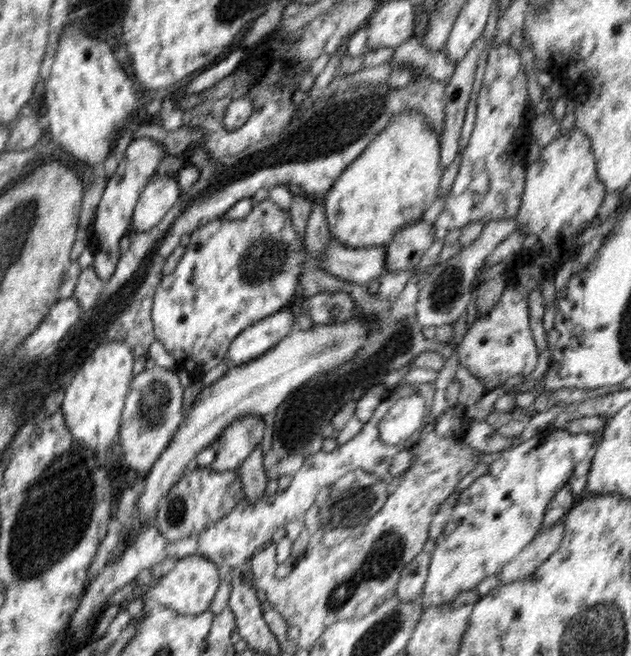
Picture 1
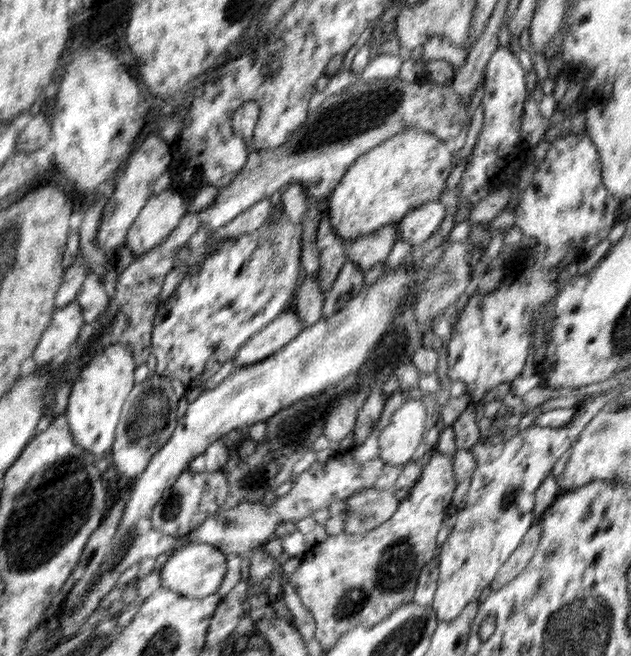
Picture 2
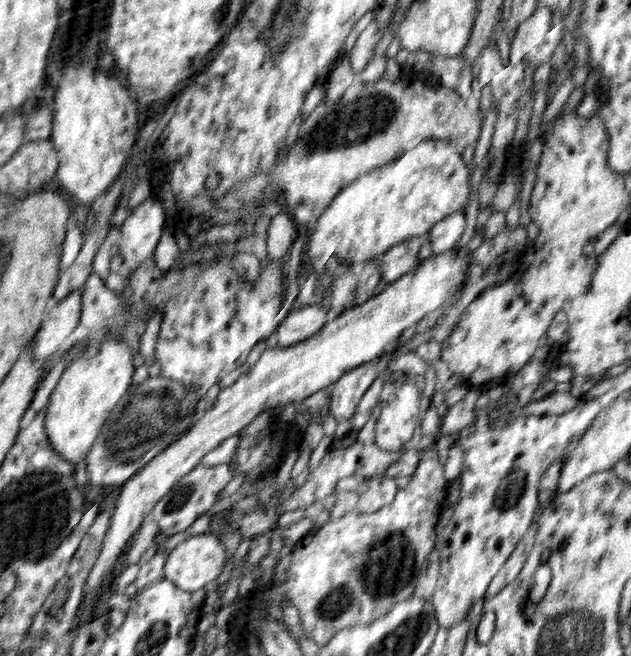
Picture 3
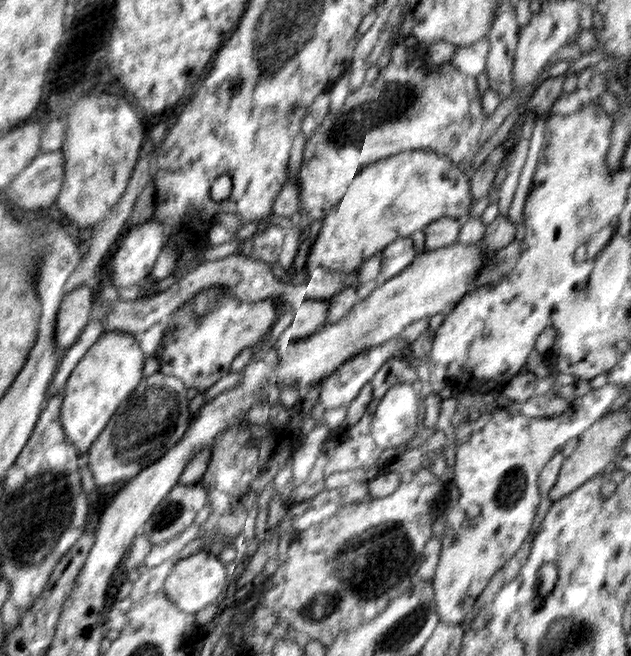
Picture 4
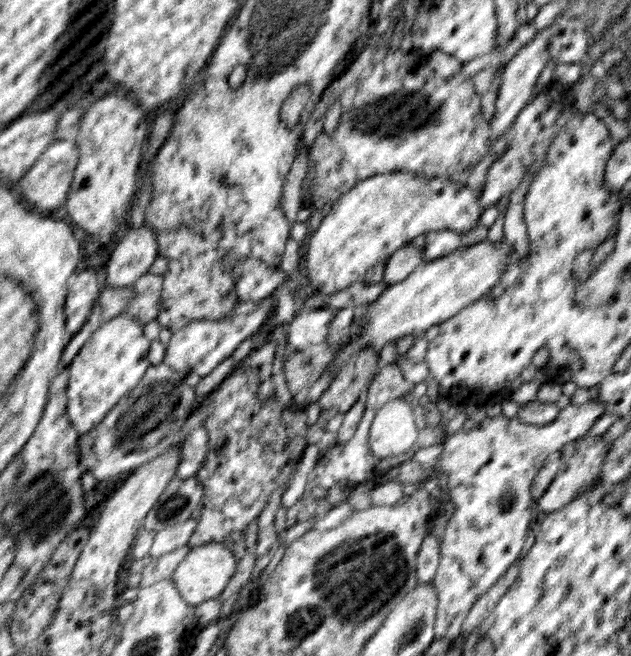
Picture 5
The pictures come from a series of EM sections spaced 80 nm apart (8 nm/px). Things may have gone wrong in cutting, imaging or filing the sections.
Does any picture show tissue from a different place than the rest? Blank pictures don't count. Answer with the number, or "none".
none

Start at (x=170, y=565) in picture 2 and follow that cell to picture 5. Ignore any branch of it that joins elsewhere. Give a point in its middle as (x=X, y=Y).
(x=207, y=570)

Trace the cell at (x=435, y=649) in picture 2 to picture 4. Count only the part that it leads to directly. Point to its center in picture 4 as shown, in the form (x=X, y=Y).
(x=439, y=653)

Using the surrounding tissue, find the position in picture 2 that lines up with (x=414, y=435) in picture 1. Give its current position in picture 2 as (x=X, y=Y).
(x=417, y=447)

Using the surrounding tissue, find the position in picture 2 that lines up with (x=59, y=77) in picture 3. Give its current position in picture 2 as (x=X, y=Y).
(x=71, y=78)

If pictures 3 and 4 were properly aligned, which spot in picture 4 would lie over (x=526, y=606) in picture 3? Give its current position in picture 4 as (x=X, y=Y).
(x=533, y=599)

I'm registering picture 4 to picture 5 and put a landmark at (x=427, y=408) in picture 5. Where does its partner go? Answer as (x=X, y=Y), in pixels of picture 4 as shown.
(x=430, y=398)

